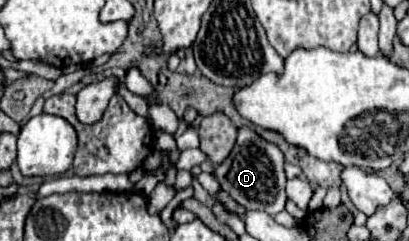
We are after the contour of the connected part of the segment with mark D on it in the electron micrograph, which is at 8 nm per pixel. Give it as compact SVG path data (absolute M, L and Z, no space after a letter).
M241 127L235 147L229 157L215 169L213 177L221 183L221 187L239 203L253 203L255 209L265 211L269 215L277 215L285 209L285 159L277 145L259 137L253 129Z

